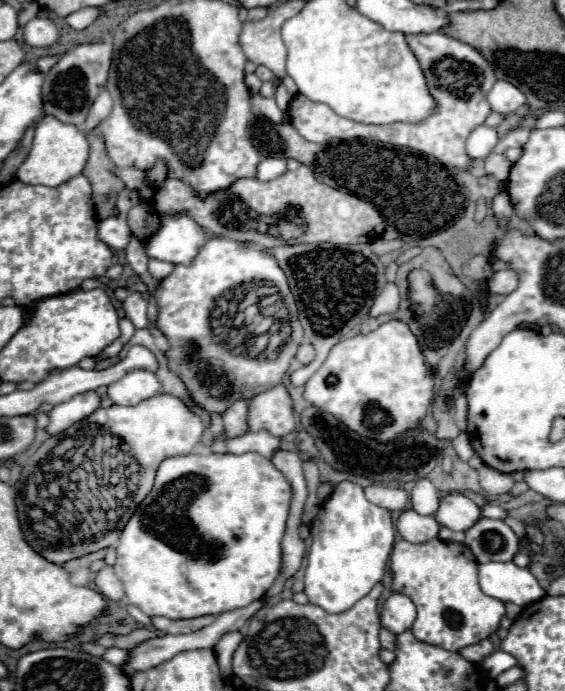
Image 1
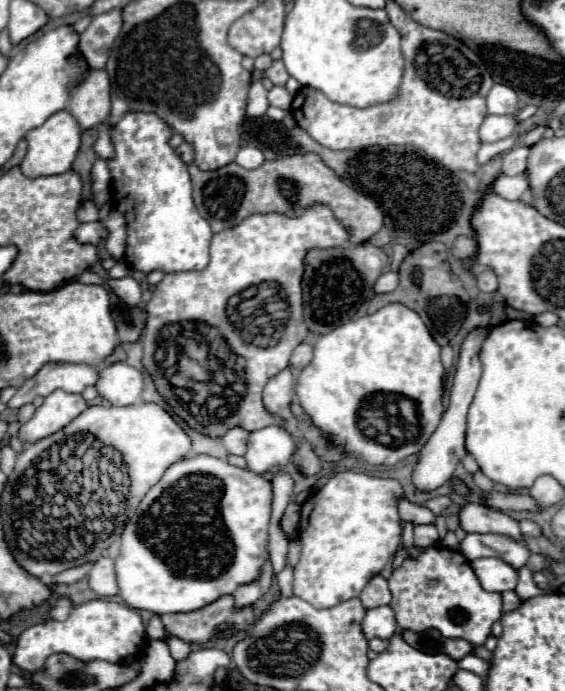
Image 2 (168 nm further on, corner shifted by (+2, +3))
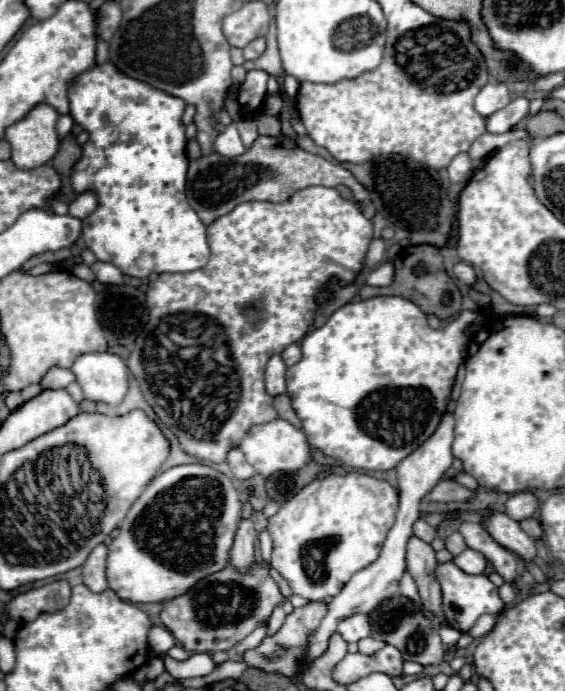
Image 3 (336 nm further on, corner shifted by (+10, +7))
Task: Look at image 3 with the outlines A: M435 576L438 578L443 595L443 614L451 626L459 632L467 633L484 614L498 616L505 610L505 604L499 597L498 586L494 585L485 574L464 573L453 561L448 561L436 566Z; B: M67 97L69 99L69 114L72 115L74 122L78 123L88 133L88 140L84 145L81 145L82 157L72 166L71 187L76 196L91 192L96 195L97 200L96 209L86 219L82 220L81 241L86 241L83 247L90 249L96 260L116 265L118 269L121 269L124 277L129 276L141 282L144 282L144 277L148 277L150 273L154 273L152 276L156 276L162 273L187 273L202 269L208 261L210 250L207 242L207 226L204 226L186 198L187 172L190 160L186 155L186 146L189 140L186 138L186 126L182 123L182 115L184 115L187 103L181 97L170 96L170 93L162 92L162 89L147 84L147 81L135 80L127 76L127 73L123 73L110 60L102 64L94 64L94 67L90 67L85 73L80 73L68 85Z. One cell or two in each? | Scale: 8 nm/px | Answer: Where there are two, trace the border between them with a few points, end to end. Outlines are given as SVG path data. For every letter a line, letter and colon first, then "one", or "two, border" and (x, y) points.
A: one
B: one

